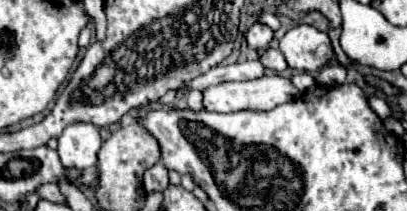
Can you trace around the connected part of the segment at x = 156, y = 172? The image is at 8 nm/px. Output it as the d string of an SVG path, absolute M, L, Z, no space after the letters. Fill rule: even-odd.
M157 162L153 168L149 168L143 176L143 188L147 194L151 192L163 192L169 186L167 178L167 168L163 162Z

